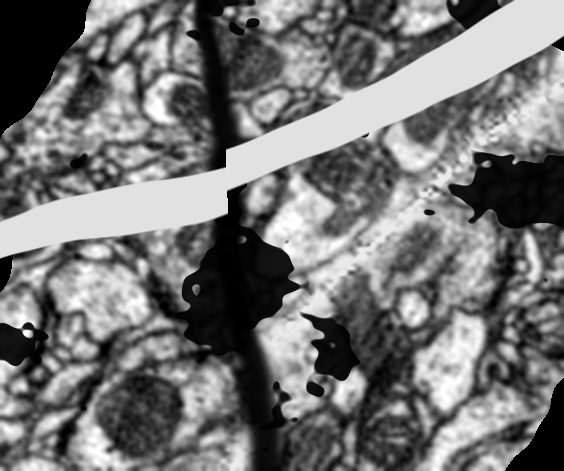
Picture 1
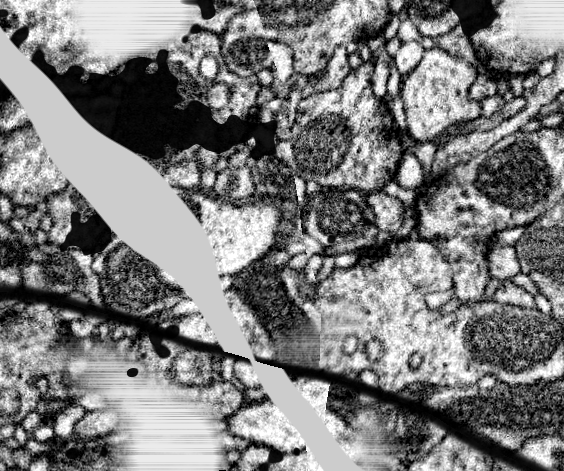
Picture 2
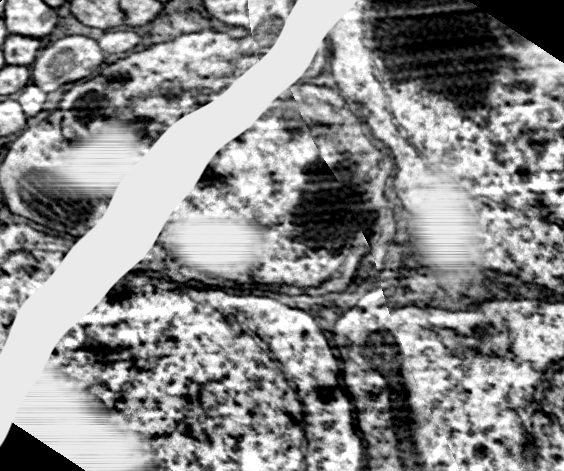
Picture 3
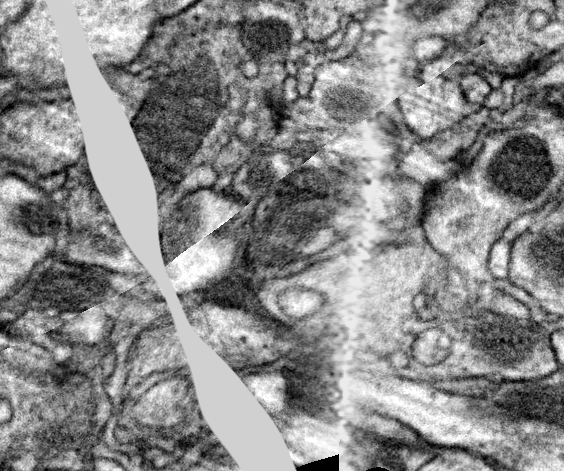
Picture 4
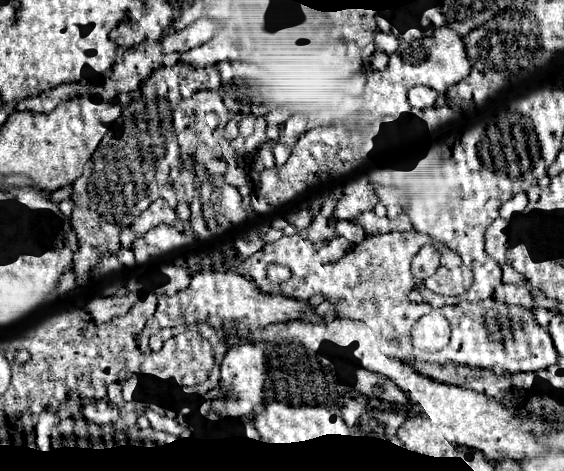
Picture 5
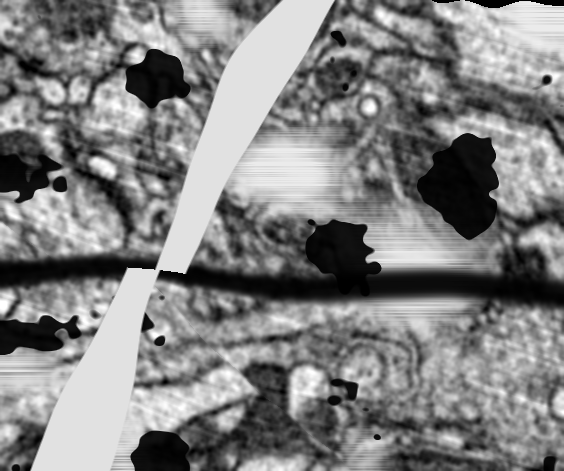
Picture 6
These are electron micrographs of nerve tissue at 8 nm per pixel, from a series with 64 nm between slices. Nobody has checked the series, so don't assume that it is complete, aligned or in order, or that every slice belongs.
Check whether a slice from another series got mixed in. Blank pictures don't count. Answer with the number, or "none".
3

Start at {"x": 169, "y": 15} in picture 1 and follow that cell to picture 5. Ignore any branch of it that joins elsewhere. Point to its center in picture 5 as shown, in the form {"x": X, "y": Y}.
{"x": 125, "y": 33}

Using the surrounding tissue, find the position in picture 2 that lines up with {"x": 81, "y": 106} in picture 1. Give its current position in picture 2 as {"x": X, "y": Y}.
{"x": 317, "y": 2}

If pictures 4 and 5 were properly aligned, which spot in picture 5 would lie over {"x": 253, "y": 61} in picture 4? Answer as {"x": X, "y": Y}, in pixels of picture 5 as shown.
{"x": 234, "y": 122}

